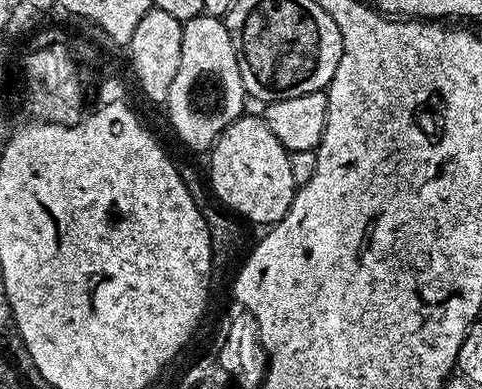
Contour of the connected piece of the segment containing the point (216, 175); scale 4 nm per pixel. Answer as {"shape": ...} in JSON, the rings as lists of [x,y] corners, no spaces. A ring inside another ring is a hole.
{"shape":[[[242,115],[232,121],[217,138],[208,154],[207,181],[213,184],[212,196],[217,196],[226,210],[234,209],[238,218],[246,217],[260,227],[268,227],[283,219],[293,202],[295,186],[291,179],[290,150],[283,148],[279,139],[271,135],[269,126],[260,116],[249,116]]]}

